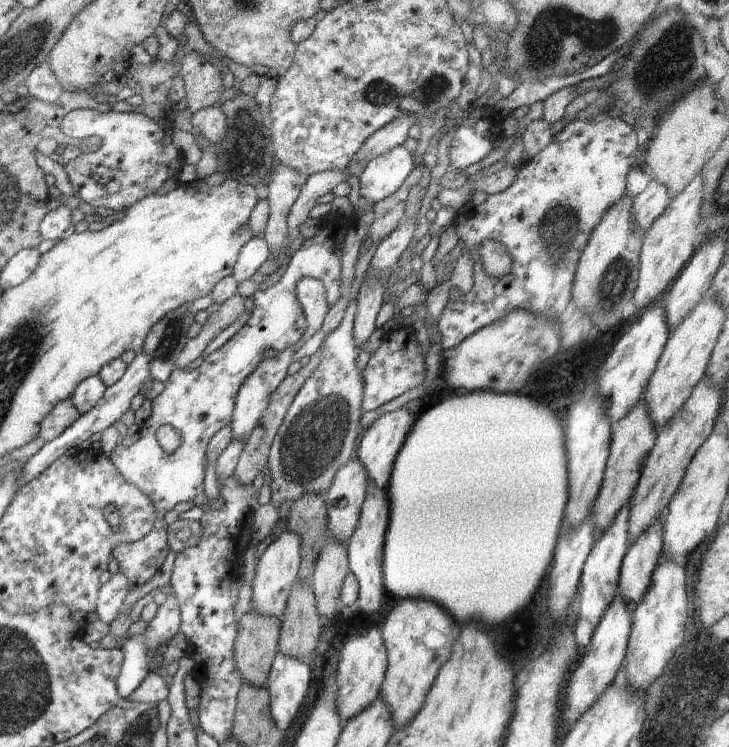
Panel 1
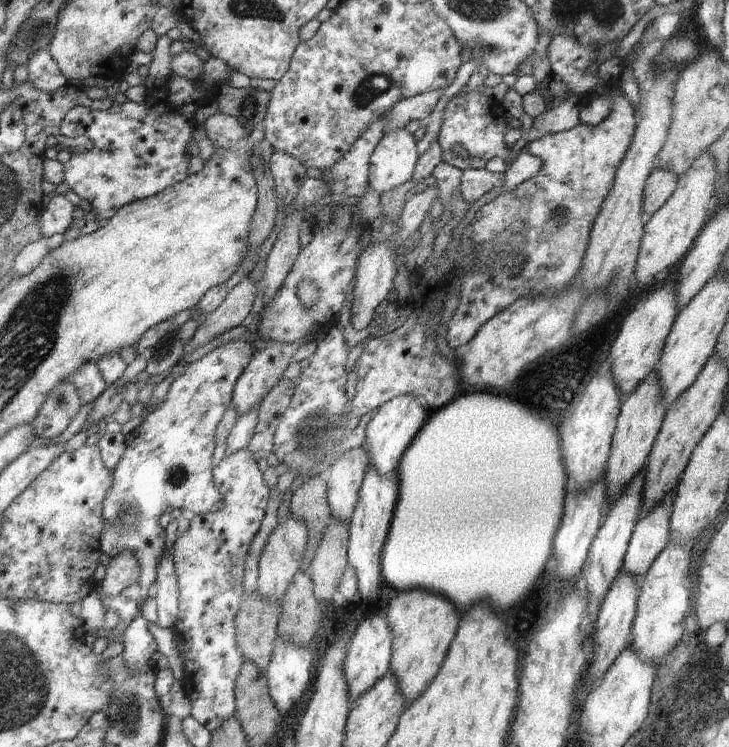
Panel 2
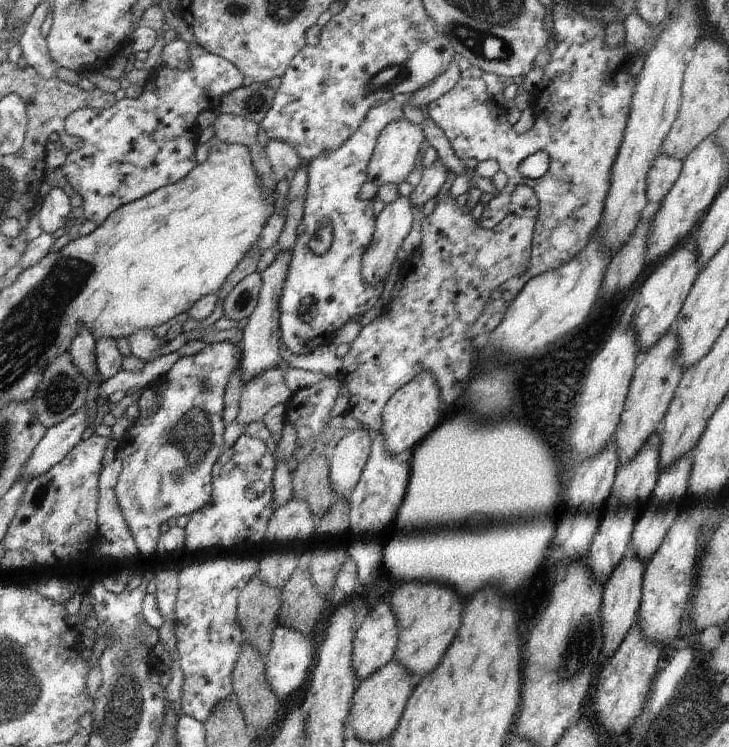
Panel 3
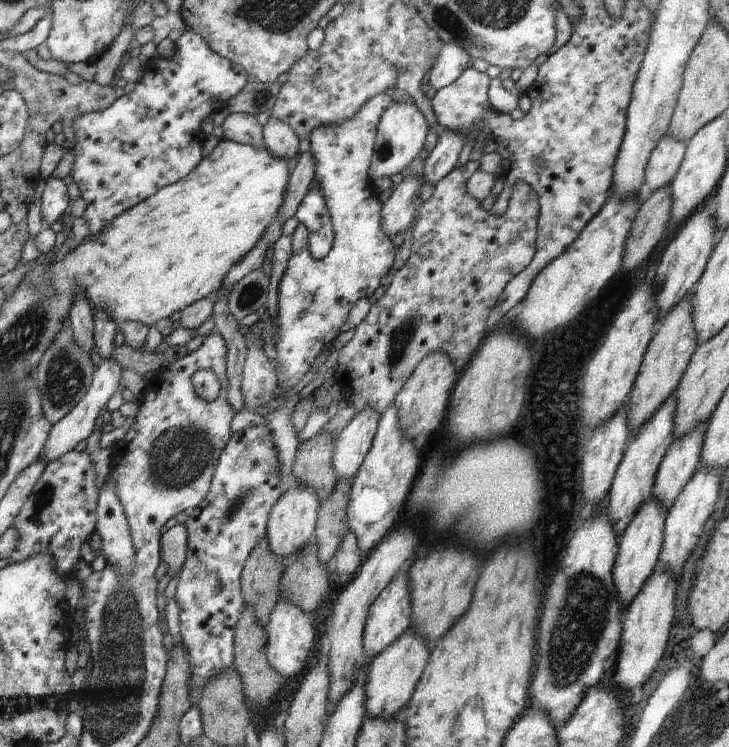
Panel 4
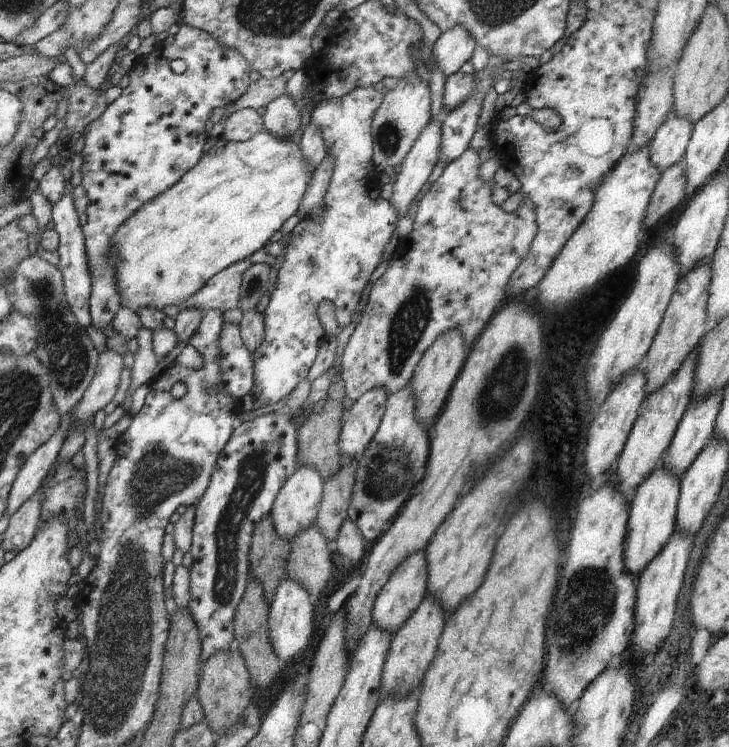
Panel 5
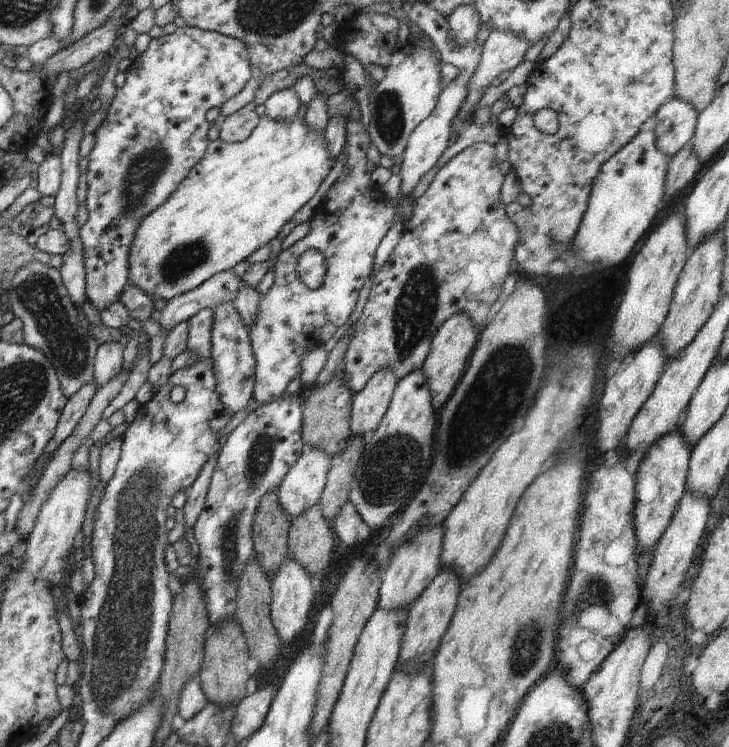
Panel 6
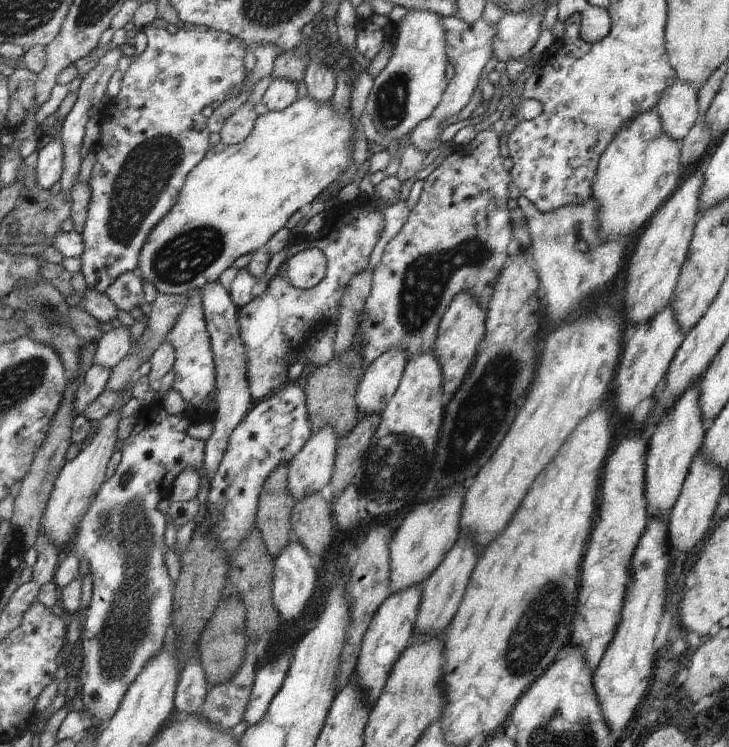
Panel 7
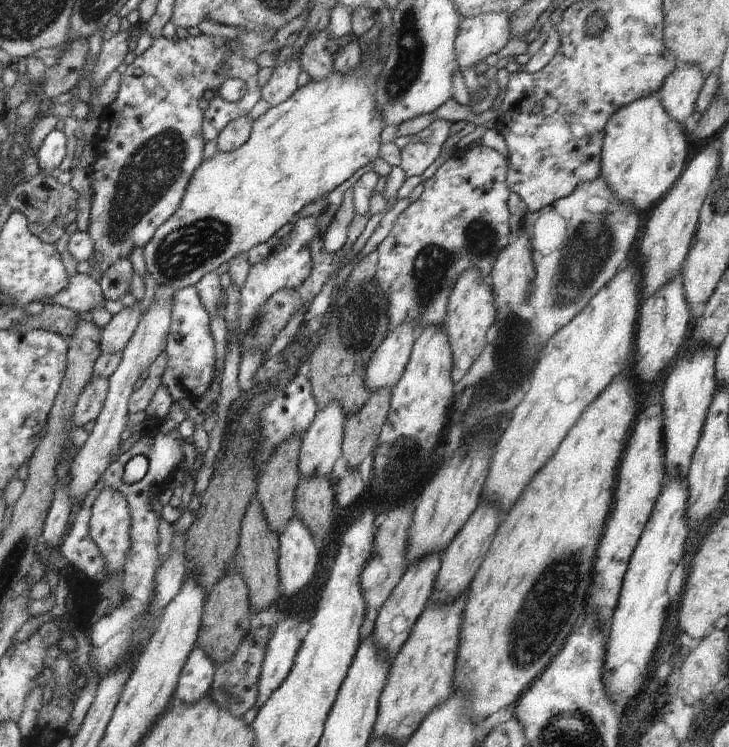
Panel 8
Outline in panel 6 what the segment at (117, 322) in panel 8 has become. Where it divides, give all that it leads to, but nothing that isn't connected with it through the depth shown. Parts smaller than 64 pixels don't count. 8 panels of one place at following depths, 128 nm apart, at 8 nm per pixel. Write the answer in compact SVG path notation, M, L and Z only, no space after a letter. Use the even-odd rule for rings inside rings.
M104 343L95 354L93 380L96 387L107 385L122 369L122 346L120 343Z

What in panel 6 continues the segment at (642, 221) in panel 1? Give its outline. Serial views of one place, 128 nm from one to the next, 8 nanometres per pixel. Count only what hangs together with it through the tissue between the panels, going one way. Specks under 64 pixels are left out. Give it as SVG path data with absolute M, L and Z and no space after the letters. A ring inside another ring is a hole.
M678 97L662 105L651 126L658 150L672 158L690 144L697 123L697 113L691 104Z

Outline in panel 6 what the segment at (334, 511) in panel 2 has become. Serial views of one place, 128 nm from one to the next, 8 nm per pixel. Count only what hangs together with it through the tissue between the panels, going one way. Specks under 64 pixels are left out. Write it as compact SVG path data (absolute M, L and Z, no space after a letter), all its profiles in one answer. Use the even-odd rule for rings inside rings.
M380 369L359 392L352 395L350 438L367 438L374 432L389 407L397 378L392 369Z

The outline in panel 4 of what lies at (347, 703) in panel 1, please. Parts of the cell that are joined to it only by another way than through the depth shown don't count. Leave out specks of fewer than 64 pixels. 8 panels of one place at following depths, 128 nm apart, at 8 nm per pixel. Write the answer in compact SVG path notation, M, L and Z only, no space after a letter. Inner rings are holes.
M405 569L398 572L388 586L374 599L369 608L369 618L366 619L364 627L363 647L365 653L374 658L386 647L397 641L402 634L411 628L411 596L409 589L409 578Z

